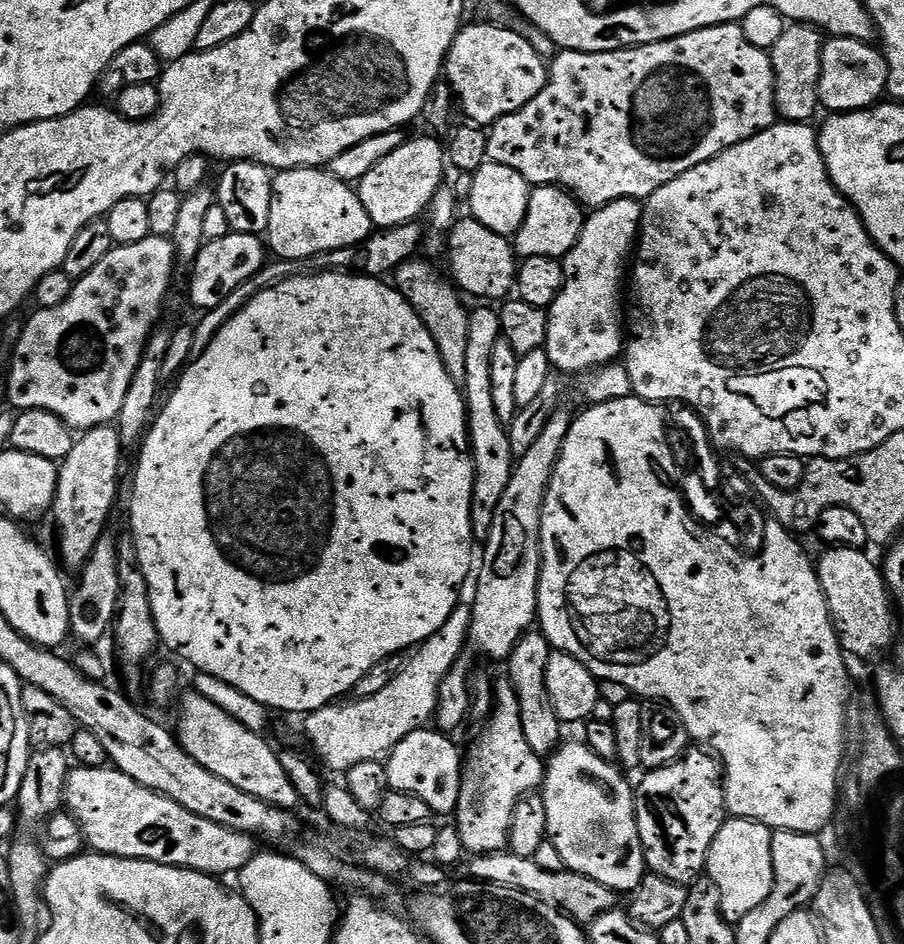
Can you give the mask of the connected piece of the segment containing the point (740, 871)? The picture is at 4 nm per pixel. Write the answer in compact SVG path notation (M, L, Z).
M735 818L725 819L723 826L718 830L714 842L708 851L708 863L706 865L706 876L718 886L718 891L722 893L722 914L730 922L738 922L750 914L750 910L758 910L766 898L770 898L772 887L774 886L774 862L770 854L772 845L773 829L767 828L765 824L758 823L757 820L738 820Z

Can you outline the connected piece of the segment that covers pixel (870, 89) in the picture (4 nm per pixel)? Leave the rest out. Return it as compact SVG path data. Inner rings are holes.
M832 38L825 43L820 102L825 109L829 108L829 113L860 112L863 108L873 107L885 95L888 86L888 61L874 49L872 44L863 44L857 40Z

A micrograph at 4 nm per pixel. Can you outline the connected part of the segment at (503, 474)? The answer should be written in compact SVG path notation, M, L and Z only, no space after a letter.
M476 306L468 313L470 335L466 341L466 378L462 395L468 414L468 443L472 454L472 466L476 470L476 481L472 487L472 535L477 541L487 541L490 526L494 526L494 513L506 486L510 486L514 457L510 450L508 428L494 410L494 393L490 386L490 358L494 342L502 339L500 334L500 313L492 306Z

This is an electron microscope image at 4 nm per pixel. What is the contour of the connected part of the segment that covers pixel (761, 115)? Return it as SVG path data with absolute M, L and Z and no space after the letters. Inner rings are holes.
M723 24L722 26L710 26L702 30L694 30L690 34L682 34L678 38L670 38L662 42L654 42L653 44L643 44L637 48L623 48L617 52L566 52L561 51L559 55L551 61L548 70L548 85L542 90L542 94L538 94L538 98L530 98L530 102L526 102L526 106L522 106L522 110L514 110L514 114L506 114L502 118L498 118L495 124L487 129L488 133L488 158L491 163L501 164L502 166L510 166L510 170L518 170L518 174L522 174L522 178L528 180L529 185L555 185L558 188L565 189L576 198L581 205L587 206L589 209L595 210L606 206L615 200L638 200L645 201L650 194L654 194L654 190L658 190L662 186L666 186L666 182L674 182L674 178L678 178L678 174L686 174L686 170L694 170L694 166L702 166L702 162L710 162L710 158L714 158L718 154L722 154L726 150L730 150L730 146L738 146L738 142L746 142L746 138L754 138L754 134L758 134L762 130L772 127L777 123L776 114L776 79L774 78L774 66L772 65L772 57L767 51L758 46L754 46L754 42L750 42L750 38L746 38L743 27L740 24Z

